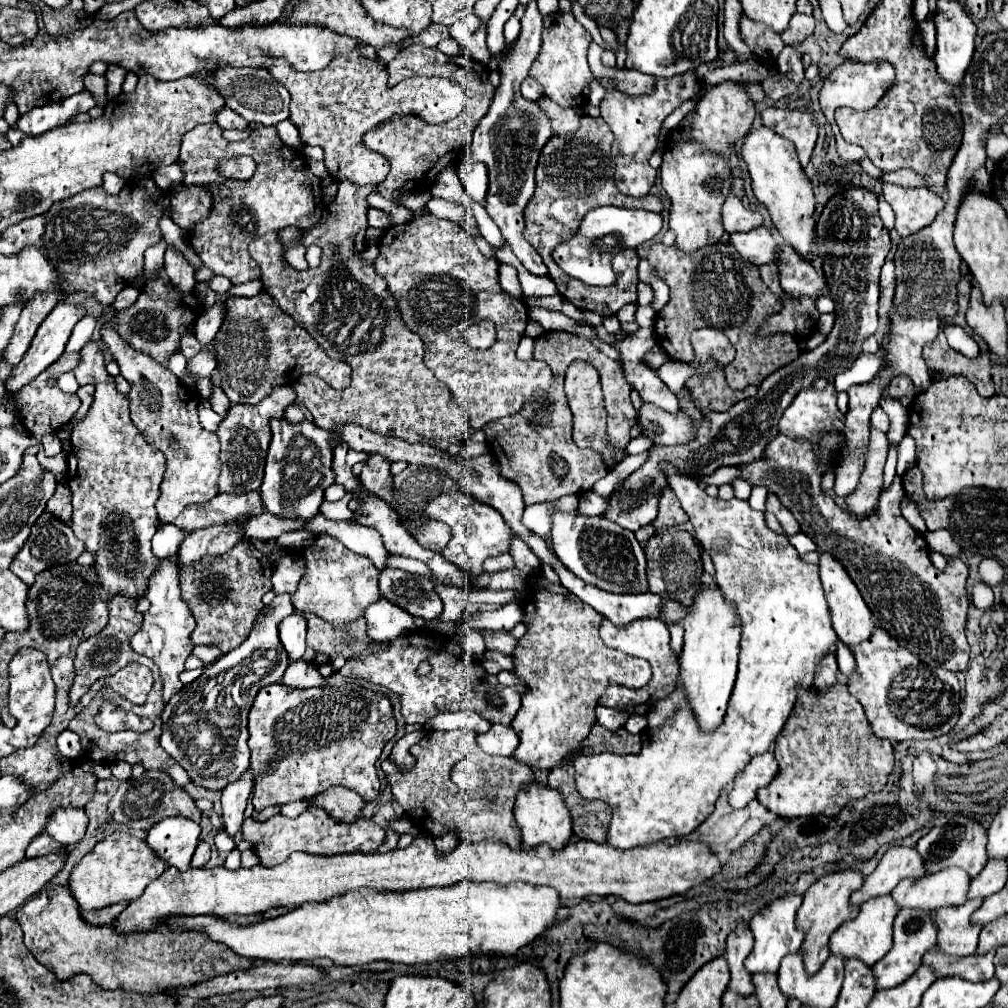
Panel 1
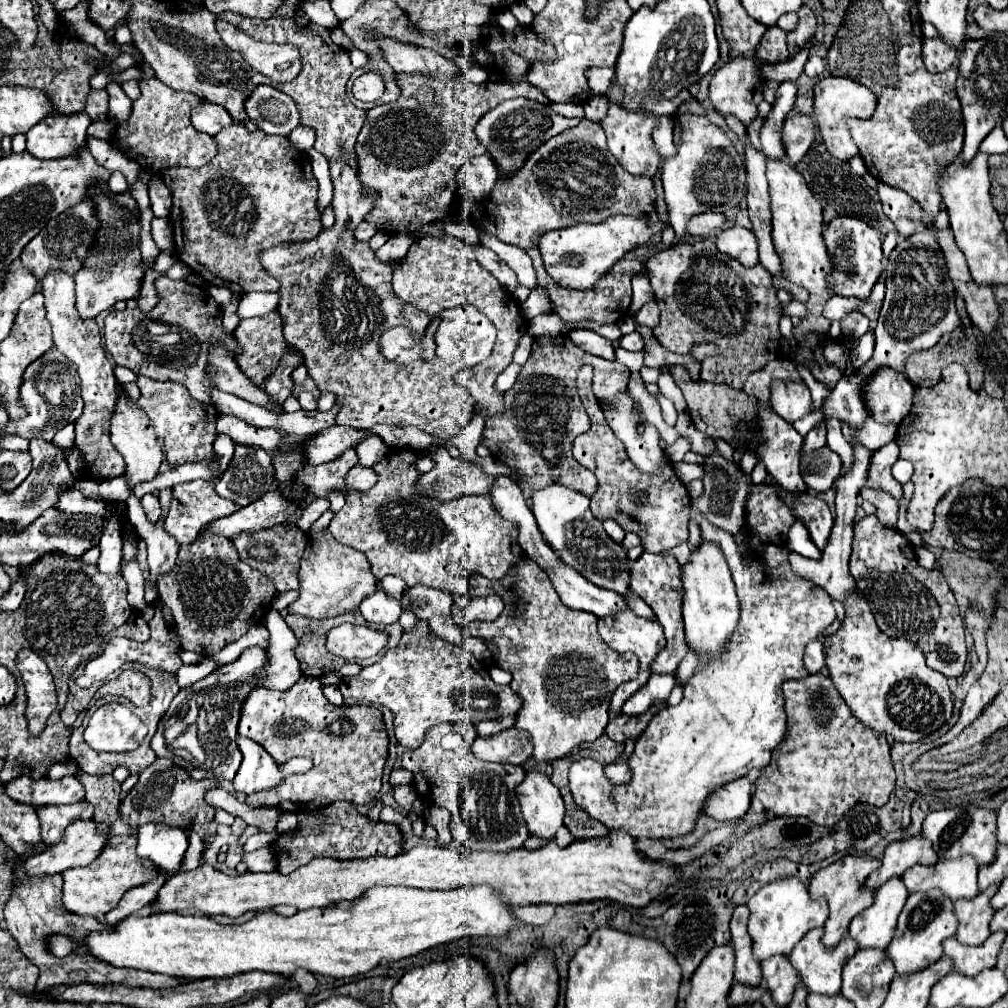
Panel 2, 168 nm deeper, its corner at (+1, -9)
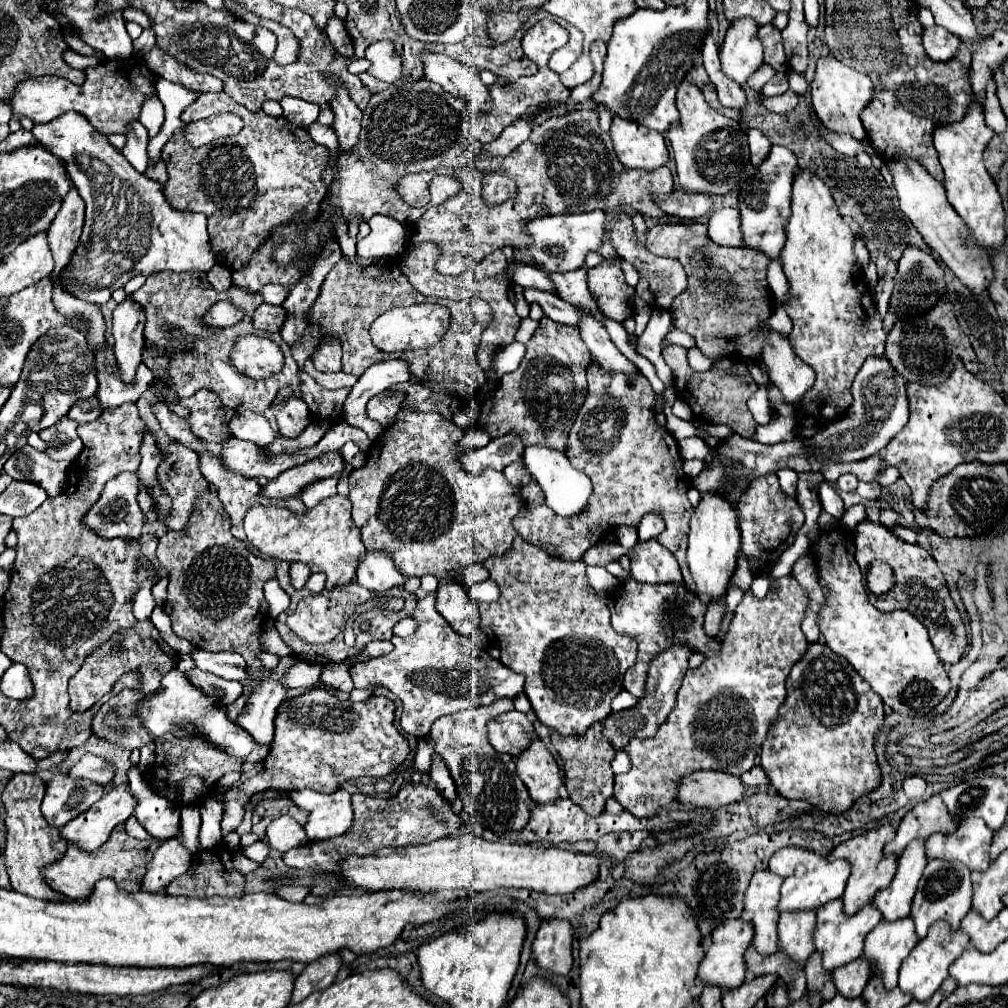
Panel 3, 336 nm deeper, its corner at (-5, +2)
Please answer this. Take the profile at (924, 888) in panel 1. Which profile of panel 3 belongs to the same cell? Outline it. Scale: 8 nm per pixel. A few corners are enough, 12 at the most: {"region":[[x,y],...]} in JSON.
{"region":[[964,818],[954,834],[930,836],[928,858],[958,860],[984,872],[994,832]]}

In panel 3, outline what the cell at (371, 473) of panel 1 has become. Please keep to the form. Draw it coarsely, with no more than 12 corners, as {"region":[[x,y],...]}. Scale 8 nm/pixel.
{"region":[[398,412],[350,472],[404,576],[458,580],[516,538],[520,492],[462,430]]}

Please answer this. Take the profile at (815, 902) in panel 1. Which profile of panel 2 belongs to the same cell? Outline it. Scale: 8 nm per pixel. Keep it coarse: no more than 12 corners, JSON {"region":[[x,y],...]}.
{"region":[[848,855],[820,869],[808,887],[824,899],[824,947],[836,947],[850,921],[872,905],[860,891],[880,859]]}

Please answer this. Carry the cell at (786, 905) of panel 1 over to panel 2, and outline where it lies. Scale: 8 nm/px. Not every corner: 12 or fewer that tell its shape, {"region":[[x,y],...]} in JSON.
{"region":[[776,879],[748,903],[758,963],[784,955],[828,917],[798,879]]}

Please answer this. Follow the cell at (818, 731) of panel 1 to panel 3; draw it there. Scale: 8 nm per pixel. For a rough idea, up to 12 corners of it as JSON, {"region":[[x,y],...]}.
{"region":[[824,642],[762,744],[784,798],[846,812],[880,786],[882,698]]}

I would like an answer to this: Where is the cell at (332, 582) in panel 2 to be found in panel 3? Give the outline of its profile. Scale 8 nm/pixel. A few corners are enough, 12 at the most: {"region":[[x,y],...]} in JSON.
{"region":[[340,494],[302,516],[252,506],[250,544],[306,562],[326,588],[354,582],[366,552]]}

